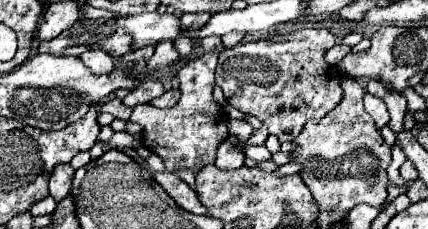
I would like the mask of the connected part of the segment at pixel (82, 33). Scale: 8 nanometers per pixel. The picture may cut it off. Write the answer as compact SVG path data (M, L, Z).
M80 19L74 27L66 29L52 41L40 45L42 53L56 53L56 55L74 55L80 57L86 49L104 49L112 57L120 57L130 51L132 37L118 29L116 23L110 19Z

